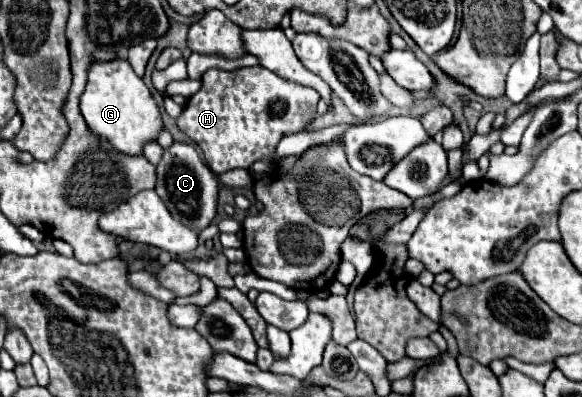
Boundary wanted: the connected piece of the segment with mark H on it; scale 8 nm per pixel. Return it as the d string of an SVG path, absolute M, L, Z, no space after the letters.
M244 66L232 72L206 70L202 88L188 98L178 128L200 146L206 164L214 174L234 168L248 170L258 160L276 156L276 146L286 134L306 132L318 104L318 92L278 78L264 66Z

